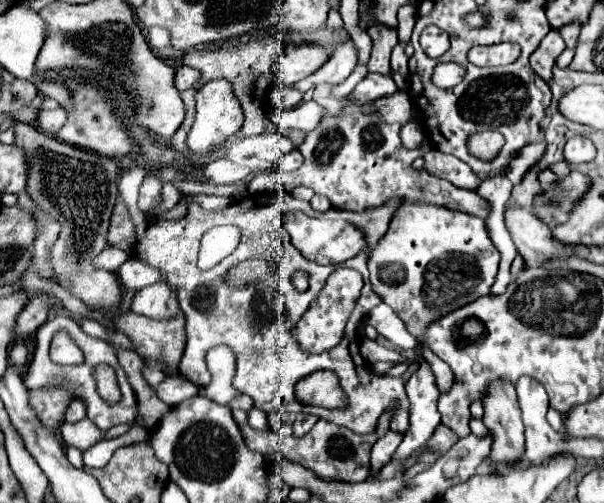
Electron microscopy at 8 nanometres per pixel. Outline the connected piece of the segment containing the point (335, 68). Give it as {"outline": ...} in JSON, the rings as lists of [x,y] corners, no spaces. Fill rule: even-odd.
{"outline":[[[350,34],[346,36],[346,40],[342,44],[336,46],[334,54],[326,60],[326,64],[322,64],[322,68],[318,68],[318,72],[314,72],[312,76],[300,80],[294,84],[294,88],[306,92],[310,88],[314,88],[320,82],[328,82],[328,84],[342,84],[354,70],[358,62],[358,50],[354,46],[354,40],[350,38]]]}

